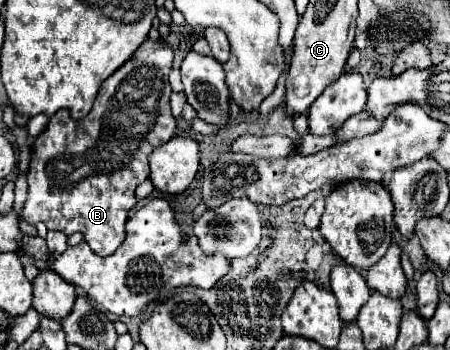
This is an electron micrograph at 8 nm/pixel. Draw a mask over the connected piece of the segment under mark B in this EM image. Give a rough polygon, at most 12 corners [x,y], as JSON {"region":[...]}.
{"region":[[146,39],[92,111],[32,143],[24,219],[126,235],[148,155],[176,135],[174,51]]}

